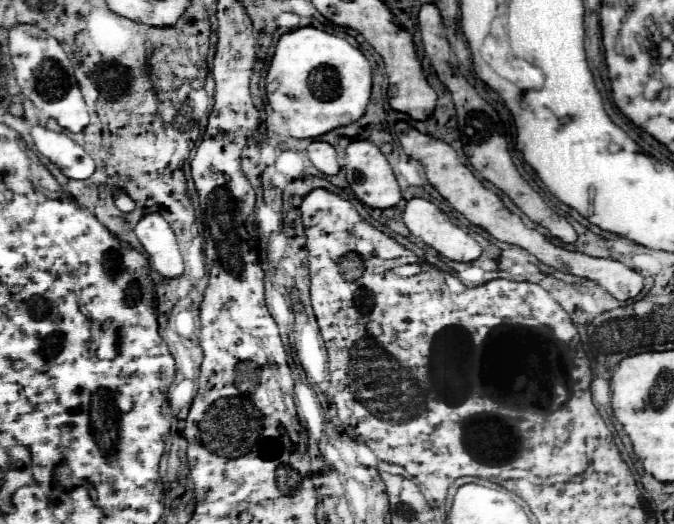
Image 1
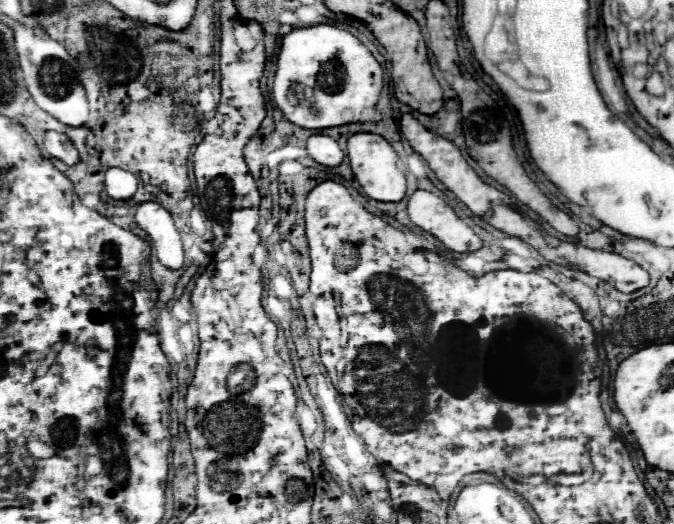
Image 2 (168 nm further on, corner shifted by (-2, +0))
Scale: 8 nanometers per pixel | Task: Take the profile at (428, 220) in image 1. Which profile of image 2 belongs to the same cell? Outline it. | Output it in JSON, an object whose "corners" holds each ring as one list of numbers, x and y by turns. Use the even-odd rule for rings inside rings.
{"corners":[[416,190,408,198,408,214,416,226,442,240,442,244,454,252,474,252,482,248,478,234,434,192]]}

